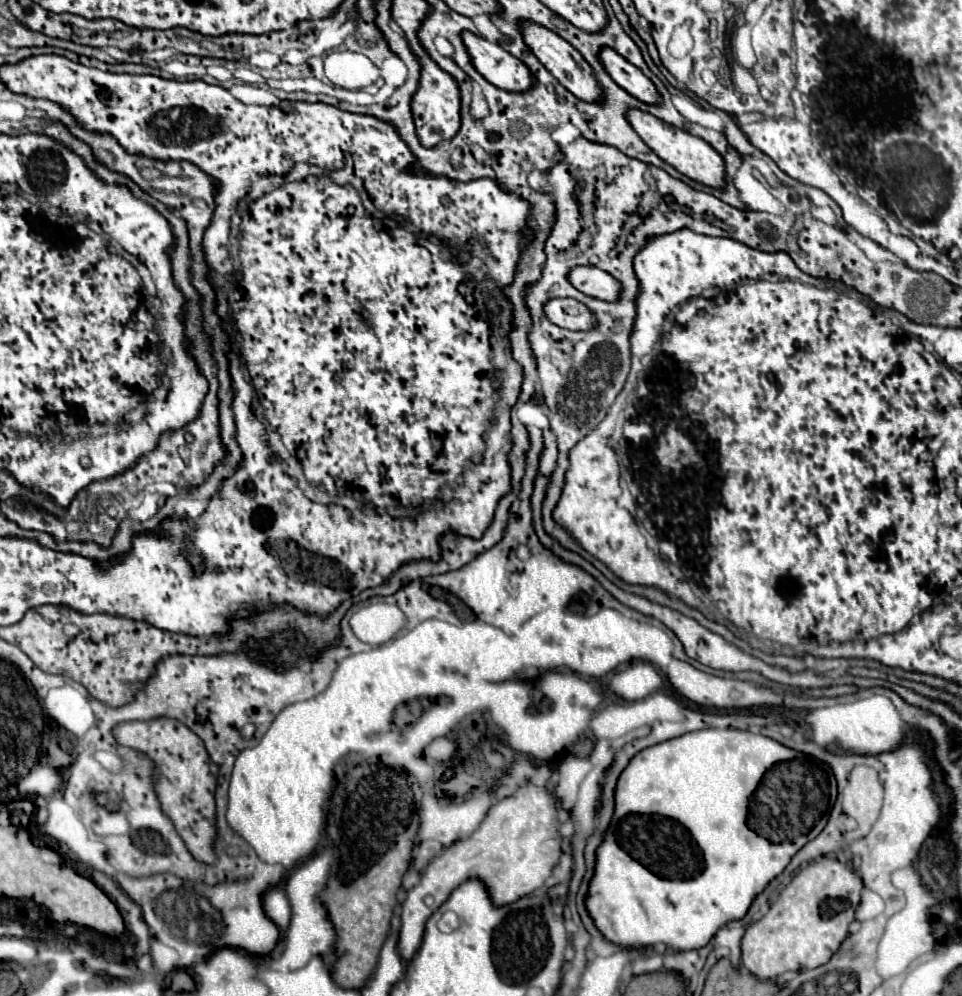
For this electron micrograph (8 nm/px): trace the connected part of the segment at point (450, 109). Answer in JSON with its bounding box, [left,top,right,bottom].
[412,52,460,142]

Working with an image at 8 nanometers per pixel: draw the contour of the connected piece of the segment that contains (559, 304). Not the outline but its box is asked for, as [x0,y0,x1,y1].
[544,298,596,330]

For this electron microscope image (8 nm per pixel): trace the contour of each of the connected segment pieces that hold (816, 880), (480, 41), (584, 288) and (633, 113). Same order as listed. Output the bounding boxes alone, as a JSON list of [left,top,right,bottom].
[[742,856,862,980],[464,32,536,94],[570,266,622,302],[628,110,726,190]]

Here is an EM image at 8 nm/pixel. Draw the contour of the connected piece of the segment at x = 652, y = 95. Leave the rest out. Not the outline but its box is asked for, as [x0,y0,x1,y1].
[600,48,662,106]

